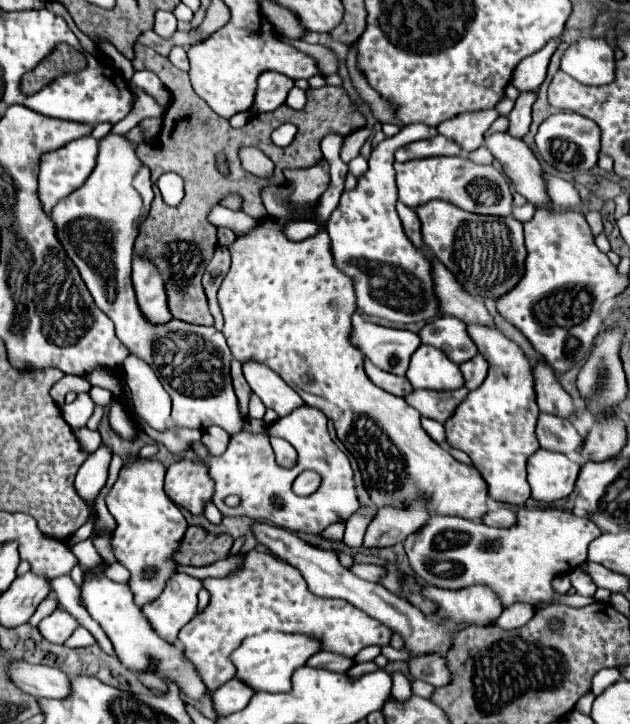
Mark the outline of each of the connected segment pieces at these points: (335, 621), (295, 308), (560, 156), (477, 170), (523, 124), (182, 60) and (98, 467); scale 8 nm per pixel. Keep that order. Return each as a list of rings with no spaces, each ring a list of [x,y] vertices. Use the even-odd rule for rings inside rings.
[[[251,549],[243,555],[239,569],[227,577],[203,579],[203,587],[211,595],[209,605],[179,631],[179,641],[183,643],[187,659],[191,659],[195,671],[199,671],[199,677],[209,691],[215,691],[234,677],[235,667],[231,665],[229,655],[247,635],[269,629],[281,633],[303,633],[315,637],[323,651],[347,657],[355,657],[369,645],[385,647],[393,635],[389,627],[375,621],[355,605],[343,599],[313,595],[297,567],[291,567],[271,553]]]
[[[265,219],[265,223],[261,227],[255,227],[253,231],[249,231],[247,235],[243,237],[237,237],[231,245],[229,245],[229,253],[231,253],[231,269],[227,273],[227,277],[223,279],[221,283],[221,289],[219,289],[219,305],[221,305],[221,311],[223,311],[223,317],[225,317],[225,327],[223,327],[223,335],[227,339],[227,345],[233,353],[233,357],[237,361],[243,361],[243,359],[255,359],[259,363],[267,363],[267,367],[271,367],[291,389],[295,389],[301,399],[311,405],[311,407],[319,407],[327,419],[333,419],[333,425],[335,425],[335,431],[337,431],[337,437],[341,439],[341,443],[351,451],[351,455],[357,459],[357,465],[359,465],[359,471],[363,475],[363,485],[371,497],[371,501],[377,505],[377,507],[409,507],[413,501],[421,499],[423,505],[427,507],[427,511],[431,515],[455,515],[455,517],[463,517],[463,519],[471,519],[471,521],[481,521],[483,515],[489,511],[487,509],[487,483],[485,479],[481,479],[479,471],[471,465],[465,465],[457,459],[451,457],[451,453],[443,447],[443,445],[437,445],[421,427],[421,415],[405,403],[403,397],[395,397],[383,389],[379,389],[377,385],[373,385],[369,381],[369,377],[365,375],[363,371],[363,353],[351,343],[351,315],[355,311],[355,291],[353,291],[353,283],[347,275],[343,275],[333,259],[331,259],[331,251],[329,251],[329,235],[327,231],[321,231],[317,233],[315,237],[309,237],[309,239],[303,239],[303,241],[289,241],[283,233],[281,233],[281,225],[285,221],[271,221],[271,219]]]
[[[561,111],[547,117],[539,125],[539,133],[535,137],[539,155],[543,157],[543,161],[553,165],[557,171],[565,171],[565,173],[593,169],[597,165],[599,141],[601,141],[599,125],[579,113],[569,113],[569,111]]]
[[[427,157],[407,163],[395,163],[399,201],[407,207],[419,207],[427,201],[441,199],[457,205],[463,211],[479,215],[507,217],[513,209],[513,195],[507,177],[493,165],[477,165],[467,157]],[[473,183],[473,185],[471,185]]]
[[[523,91],[519,95],[519,99],[515,101],[513,111],[507,115],[507,119],[509,119],[507,133],[515,135],[515,139],[523,139],[527,135],[529,125],[531,125],[531,105],[535,103],[535,99],[537,99],[537,95],[533,95],[531,91]]]
[[[173,47],[171,53],[169,53],[169,61],[175,65],[175,67],[189,67],[187,63],[187,53],[183,47]]]
[[[101,445],[95,453],[91,453],[91,459],[87,459],[77,473],[75,489],[89,505],[93,505],[97,493],[103,489],[107,481],[109,461],[111,461],[111,449],[107,445]]]

